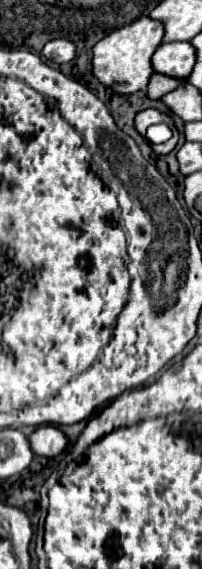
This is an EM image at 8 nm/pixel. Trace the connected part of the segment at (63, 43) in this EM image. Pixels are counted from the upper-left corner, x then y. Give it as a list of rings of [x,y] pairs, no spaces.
[[[51,39],[45,43],[45,47],[41,49],[41,55],[45,59],[51,59],[53,63],[61,65],[61,63],[67,63],[75,57],[75,45],[67,39]]]

